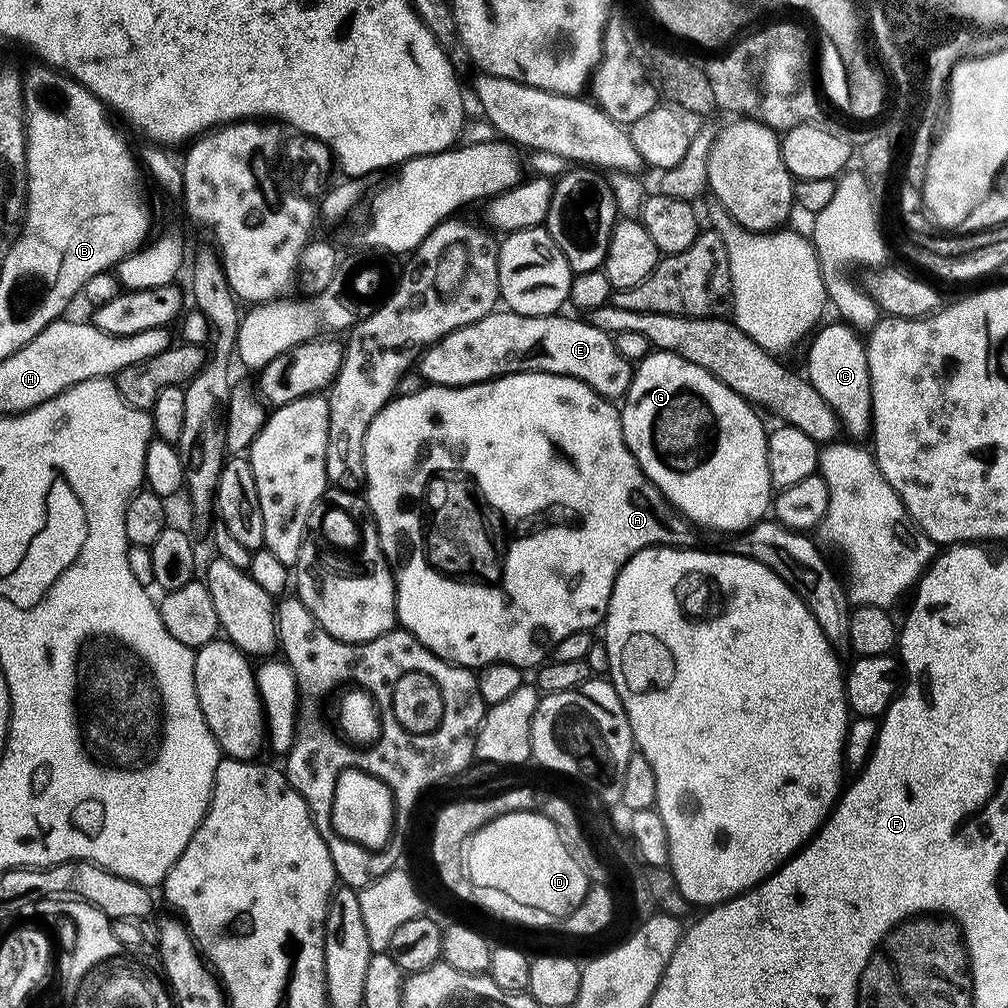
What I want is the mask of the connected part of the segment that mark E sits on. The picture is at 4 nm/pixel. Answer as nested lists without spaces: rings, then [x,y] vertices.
[[[511,310],[494,311],[486,318],[482,318],[482,322],[474,322],[442,338],[433,348],[428,348],[422,353],[423,364],[423,383],[428,386],[469,388],[475,384],[500,380],[503,376],[521,376],[524,372],[537,372],[586,382],[586,386],[590,386],[601,398],[613,402],[623,401],[627,396],[634,375],[634,365],[626,358],[622,358],[615,339],[607,332],[598,330],[593,324],[588,323],[587,319],[567,320],[564,314],[523,316]]]

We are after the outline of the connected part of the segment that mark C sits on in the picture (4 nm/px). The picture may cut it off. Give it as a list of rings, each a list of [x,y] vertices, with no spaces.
[[[825,323],[815,333],[816,341],[808,352],[806,379],[814,386],[814,390],[818,390],[818,394],[822,394],[822,398],[826,398],[826,402],[840,420],[841,429],[847,435],[849,432],[853,441],[864,442],[862,440],[867,441],[872,435],[872,375],[868,345],[851,324],[835,323]]]

